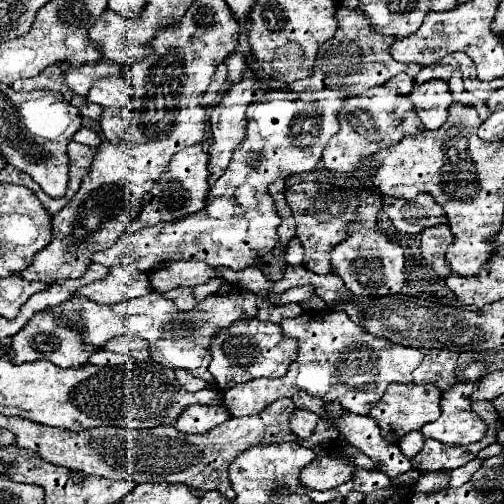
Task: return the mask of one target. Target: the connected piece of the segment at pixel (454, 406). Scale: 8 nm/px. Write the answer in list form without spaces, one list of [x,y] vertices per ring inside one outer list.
[[[460,382],[452,386],[452,391],[444,391],[440,399],[442,415],[436,421],[426,423],[422,427],[422,435],[452,445],[468,445],[480,441],[486,433],[486,427],[480,417],[472,415],[468,401],[468,395],[477,388],[477,383]]]

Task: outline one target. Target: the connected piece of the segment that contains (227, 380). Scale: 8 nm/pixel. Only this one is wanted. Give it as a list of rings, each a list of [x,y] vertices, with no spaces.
[[[238,319],[230,327],[218,329],[208,349],[212,355],[208,371],[214,375],[222,391],[258,377],[282,377],[288,365],[296,359],[296,341],[284,339],[280,335],[278,325],[264,323],[258,319]]]

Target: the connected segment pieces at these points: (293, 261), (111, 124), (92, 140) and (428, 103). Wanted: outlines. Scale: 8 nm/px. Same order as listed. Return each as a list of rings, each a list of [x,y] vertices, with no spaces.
[[[294,237],[294,241],[288,245],[286,263],[288,263],[288,265],[300,265],[300,263],[302,263],[302,247],[300,247],[300,243],[296,243],[296,237]]]
[[[104,109],[100,117],[100,127],[108,141],[118,143],[126,137],[126,127],[130,121],[130,109]]]
[[[80,127],[74,135],[74,141],[90,145],[90,147],[98,147],[102,143],[102,137],[92,129],[92,127]]]
[[[426,81],[412,89],[408,95],[416,107],[416,115],[420,117],[424,129],[438,129],[448,119],[448,109],[452,105],[452,93],[446,81]]]

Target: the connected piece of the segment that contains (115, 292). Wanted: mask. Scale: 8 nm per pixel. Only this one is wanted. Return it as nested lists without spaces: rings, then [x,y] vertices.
[[[114,265],[110,267],[106,279],[96,281],[88,287],[82,287],[78,295],[84,295],[96,303],[114,305],[114,303],[148,295],[148,291],[152,291],[152,287],[148,283],[146,273],[136,271],[132,267],[124,267],[124,265]]]

